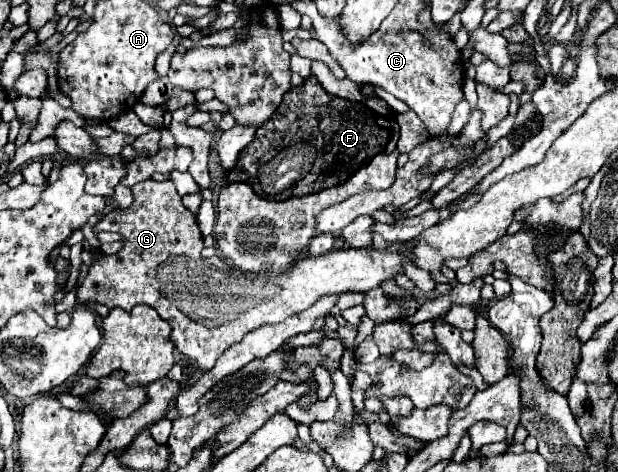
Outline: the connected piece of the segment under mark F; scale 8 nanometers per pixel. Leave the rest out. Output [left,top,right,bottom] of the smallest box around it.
[228,76,390,200]

